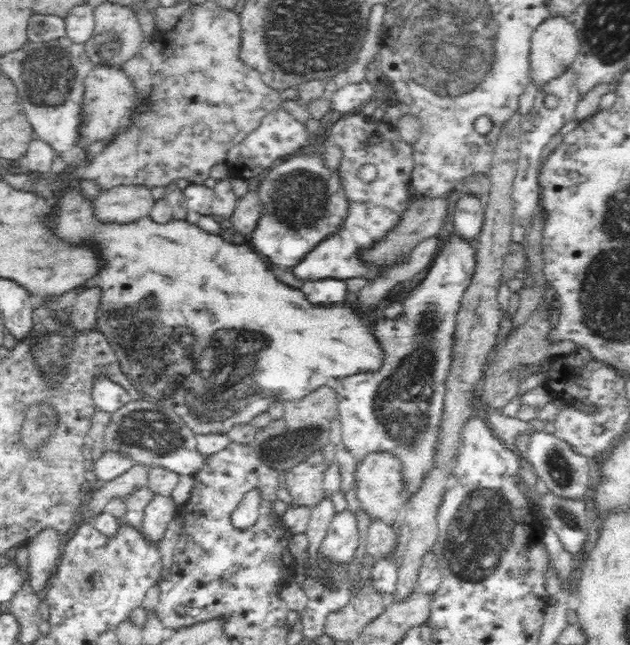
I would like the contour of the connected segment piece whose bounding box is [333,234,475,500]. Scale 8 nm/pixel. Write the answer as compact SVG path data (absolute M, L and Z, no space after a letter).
M456 234L450 235L445 244L440 248L440 250L437 252L437 255L435 256L435 259L433 262L430 264L430 267L427 270L427 275L425 278L421 281L421 283L414 287L408 294L405 300L402 302L404 306L404 310L400 315L400 318L398 320L394 320L394 322L378 322L376 326L374 326L374 334L376 334L376 338L382 342L382 348L384 348L384 354L385 354L385 361L384 361L384 366L378 370L378 372L368 372L368 374L355 374L349 377L344 377L344 378L339 378L335 379L333 381L333 385L336 388L336 391L338 391L338 409L339 409L339 425L341 426L341 442L342 445L346 447L346 450L350 452L352 457L358 461L362 461L369 453L386 453L386 454L392 454L401 464L402 464L402 469L400 470L400 473L402 473L402 490L406 488L406 490L410 490L410 495L406 500L408 500L410 497L413 497L413 494L417 492L418 489L421 489L422 483L425 481L426 475L434 470L434 466L436 466L436 458L438 458L438 452L437 448L438 446L438 437L441 435L441 430L442 430L442 418L444 418L444 410L446 408L446 392L448 392L447 388L447 378L449 377L449 372L451 369L451 364L453 362L452 356L453 356L453 339L454 339L454 334L455 334L455 324L456 324L456 318L457 318L457 312L458 309L460 308L460 302L462 300L462 296L464 294L464 291L470 284L470 280L472 278L472 274L475 270L475 256L474 256L474 247L472 244L468 243L468 241L464 241L462 237L459 237Z

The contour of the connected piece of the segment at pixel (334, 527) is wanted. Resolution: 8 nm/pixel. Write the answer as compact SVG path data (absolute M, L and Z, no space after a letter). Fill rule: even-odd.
M348 509L336 513L327 528L327 536L320 543L319 556L326 557L327 562L348 566L355 560L360 536L356 517Z

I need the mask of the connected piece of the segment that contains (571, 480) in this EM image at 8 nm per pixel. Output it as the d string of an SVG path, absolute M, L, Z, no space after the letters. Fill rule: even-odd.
M532 431L528 445L525 447L528 459L535 474L547 485L548 492L566 499L583 499L593 486L590 476L590 460L572 450L566 442L556 438L552 433Z

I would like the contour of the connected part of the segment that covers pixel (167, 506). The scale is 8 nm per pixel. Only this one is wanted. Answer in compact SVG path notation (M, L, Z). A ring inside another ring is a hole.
M155 495L146 505L137 526L142 537L152 544L158 544L166 533L166 526L176 516L178 505L171 496Z

